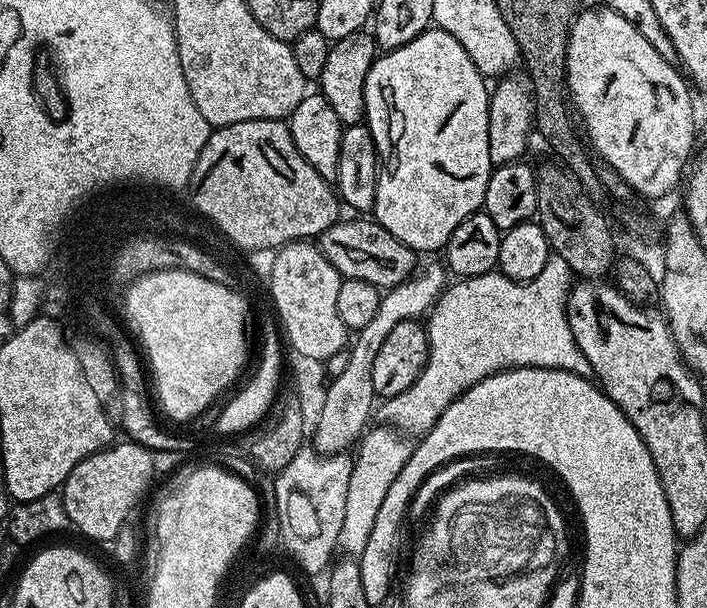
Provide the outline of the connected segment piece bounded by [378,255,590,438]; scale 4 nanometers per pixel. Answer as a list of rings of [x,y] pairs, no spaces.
[[[551,255],[542,274],[533,280],[511,280],[493,270],[449,283],[426,320],[428,361],[411,386],[379,405],[381,421],[388,426],[409,424],[419,438],[470,386],[507,368],[557,368],[588,376],[588,359],[574,340],[566,311],[568,293],[574,287],[572,279],[570,266]]]

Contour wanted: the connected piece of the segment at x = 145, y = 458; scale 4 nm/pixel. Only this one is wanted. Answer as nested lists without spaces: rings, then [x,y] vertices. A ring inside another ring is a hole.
[[[129,440],[122,442],[83,459],[64,480],[60,492],[69,523],[100,542],[113,541],[154,476],[151,449]]]

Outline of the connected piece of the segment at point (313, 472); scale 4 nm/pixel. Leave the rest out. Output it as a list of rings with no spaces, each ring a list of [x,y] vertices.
[[[305,446],[294,454],[290,466],[275,473],[274,494],[280,539],[304,572],[323,573],[333,563],[332,551],[337,551],[342,534],[342,517],[346,515],[352,461],[353,457],[348,454],[327,455],[317,452],[312,446]]]

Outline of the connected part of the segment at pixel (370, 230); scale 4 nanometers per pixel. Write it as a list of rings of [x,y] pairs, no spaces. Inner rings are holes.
[[[341,218],[318,238],[318,247],[324,257],[340,271],[345,280],[370,282],[374,287],[387,290],[407,280],[418,267],[417,253],[410,246],[398,242],[390,230],[372,218]]]

